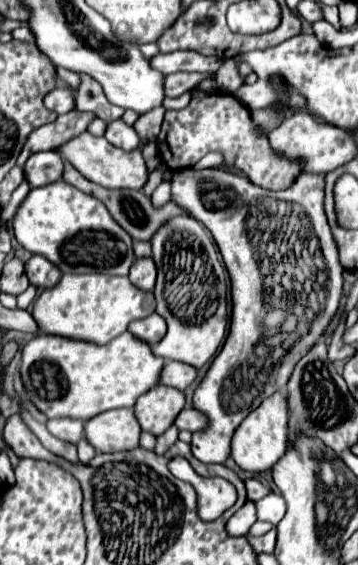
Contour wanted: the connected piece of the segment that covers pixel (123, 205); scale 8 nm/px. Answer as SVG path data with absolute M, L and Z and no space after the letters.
M64 161L64 181L78 187L84 193L90 193L92 197L98 197L106 209L110 211L110 215L114 217L114 221L126 229L126 233L134 239L134 241L150 241L150 237L154 237L154 233L166 225L166 221L170 217L178 217L178 215L188 215L184 209L180 209L176 203L168 201L162 207L154 207L150 197L146 197L142 191L130 191L130 189L102 189L100 185L94 185L92 181L86 181L86 177L82 177L68 161Z

